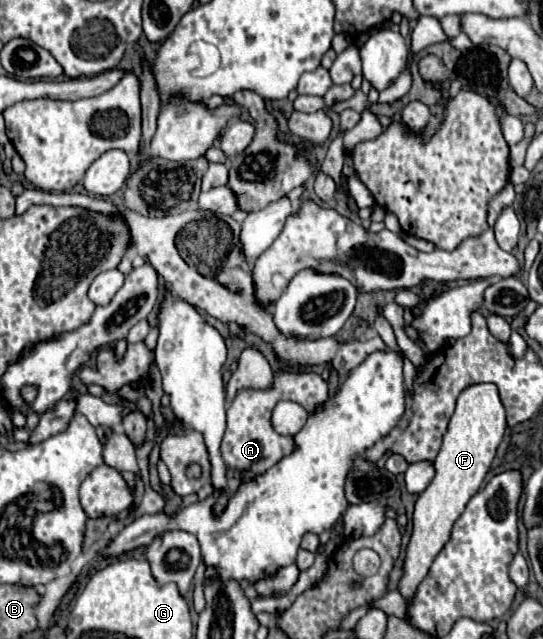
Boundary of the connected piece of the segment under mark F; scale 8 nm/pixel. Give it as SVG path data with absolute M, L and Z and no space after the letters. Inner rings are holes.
M491 382L471 384L467 386L457 400L457 408L451 416L447 432L443 436L443 444L439 456L435 458L435 478L427 486L423 494L419 494L413 512L413 534L407 546L407 558L403 564L405 576L401 580L401 594L409 602L415 594L419 582L427 576L433 558L441 552L445 542L449 540L451 528L455 520L463 514L471 496L481 488L483 478L489 472L489 466L495 458L497 446L503 440L507 428L505 408L499 398L499 390Z

